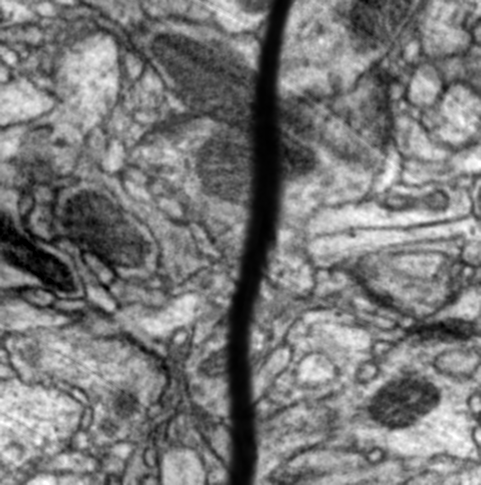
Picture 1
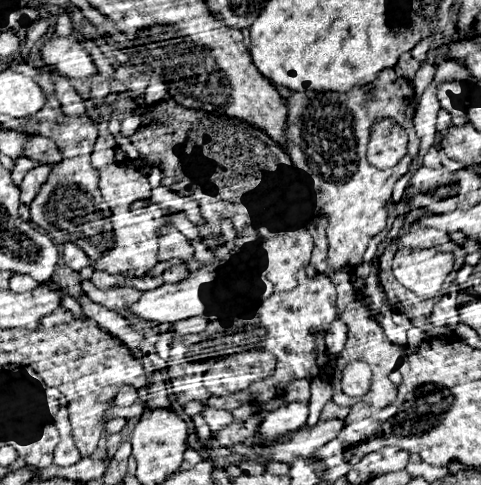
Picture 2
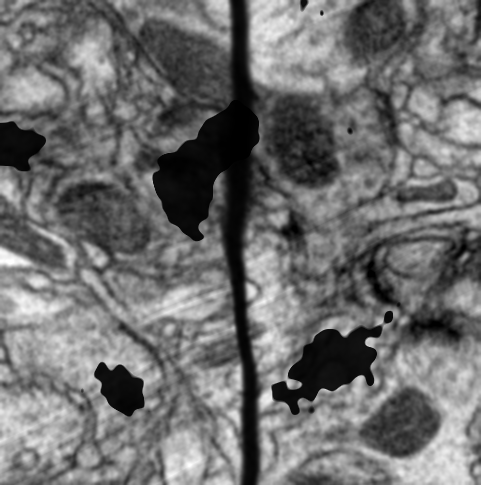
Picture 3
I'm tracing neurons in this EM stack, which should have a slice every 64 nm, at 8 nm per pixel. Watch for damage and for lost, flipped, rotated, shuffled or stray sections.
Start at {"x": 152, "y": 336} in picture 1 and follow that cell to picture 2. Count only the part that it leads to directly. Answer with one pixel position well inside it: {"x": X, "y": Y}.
{"x": 172, "y": 304}

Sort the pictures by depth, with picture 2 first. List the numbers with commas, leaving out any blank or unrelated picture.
2, 3, 1

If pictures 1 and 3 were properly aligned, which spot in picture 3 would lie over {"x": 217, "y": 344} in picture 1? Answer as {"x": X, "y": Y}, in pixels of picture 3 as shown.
{"x": 207, "y": 338}

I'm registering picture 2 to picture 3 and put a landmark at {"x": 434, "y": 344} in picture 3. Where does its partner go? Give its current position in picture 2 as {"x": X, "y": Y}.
{"x": 444, "y": 349}

